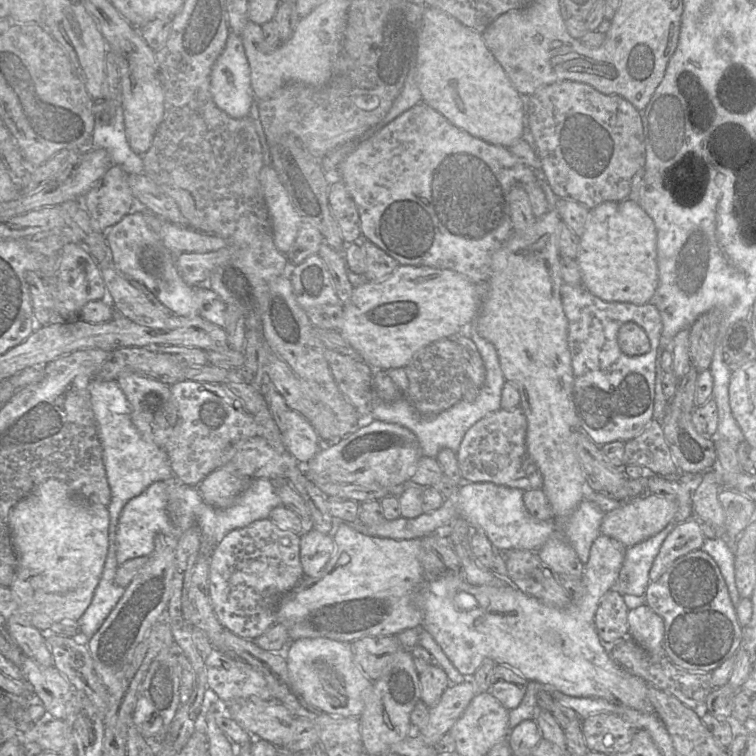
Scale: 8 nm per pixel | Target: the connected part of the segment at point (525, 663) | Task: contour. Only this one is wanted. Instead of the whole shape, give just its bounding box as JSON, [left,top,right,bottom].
[413,534,654,713]

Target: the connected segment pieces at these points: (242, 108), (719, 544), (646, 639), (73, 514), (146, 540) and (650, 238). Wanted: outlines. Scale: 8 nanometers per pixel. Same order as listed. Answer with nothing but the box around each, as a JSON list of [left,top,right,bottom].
[[211,30,256,119],[702,537,741,608],[628,604,664,652],[9,478,109,622],[116,477,282,565],[576,201,659,305]]

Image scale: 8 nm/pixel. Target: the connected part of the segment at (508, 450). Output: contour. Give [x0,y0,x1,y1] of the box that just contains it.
[457,407,543,491]

